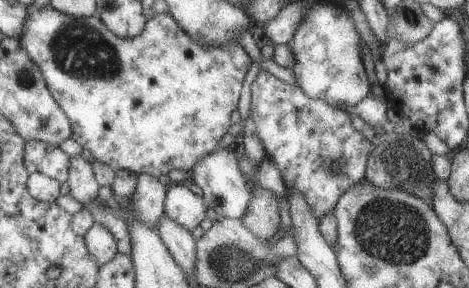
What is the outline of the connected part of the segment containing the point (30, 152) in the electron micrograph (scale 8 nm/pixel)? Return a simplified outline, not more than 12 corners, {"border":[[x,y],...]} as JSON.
{"border":[[45,141],[25,144],[25,166],[68,182],[72,157]]}

